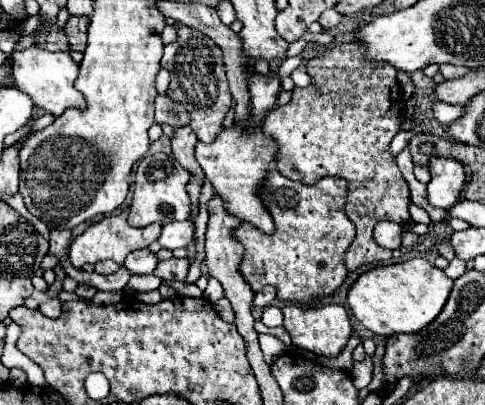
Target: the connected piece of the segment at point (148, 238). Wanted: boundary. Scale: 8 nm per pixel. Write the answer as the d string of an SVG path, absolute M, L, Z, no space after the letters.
M124 214L106 216L100 222L92 224L88 230L84 230L78 238L74 238L74 242L70 246L70 252L68 252L68 258L70 258L74 268L82 268L84 264L96 264L96 262L106 260L106 258L114 260L116 264L122 264L126 254L130 254L134 250L148 248L158 238L160 230L162 230L160 224L150 224L146 228L132 228L132 226L128 226Z

